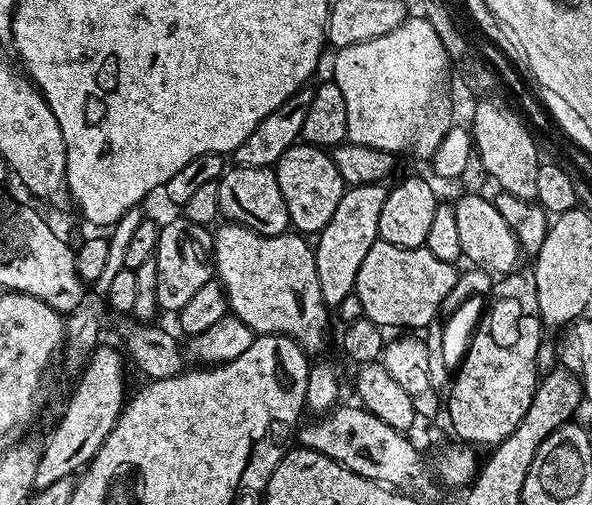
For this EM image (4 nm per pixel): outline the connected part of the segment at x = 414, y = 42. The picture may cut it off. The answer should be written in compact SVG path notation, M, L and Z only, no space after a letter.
M406 18L400 27L385 36L339 48L332 63L331 78L346 97L348 139L358 145L401 153L412 150L418 158L431 160L434 149L442 143L450 126L448 107L444 104L444 78L450 62L434 28L427 21Z

